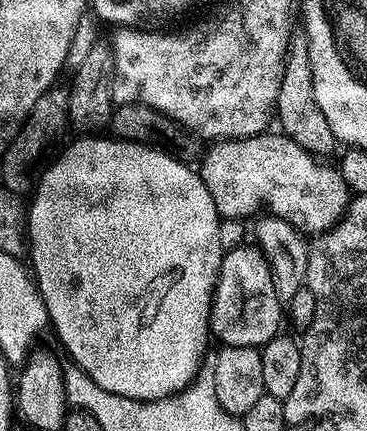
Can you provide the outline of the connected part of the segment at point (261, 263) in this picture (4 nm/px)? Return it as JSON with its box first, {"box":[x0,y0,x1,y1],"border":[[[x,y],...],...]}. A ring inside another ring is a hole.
{"box":[209,246,285,348],"border":[[[236,246],[226,249],[219,267],[219,277],[215,283],[215,292],[211,296],[211,319],[209,332],[223,346],[249,346],[262,348],[274,336],[280,335],[279,323],[285,320],[285,310],[279,306],[281,297],[271,277],[271,268],[267,265],[258,247]]]}

